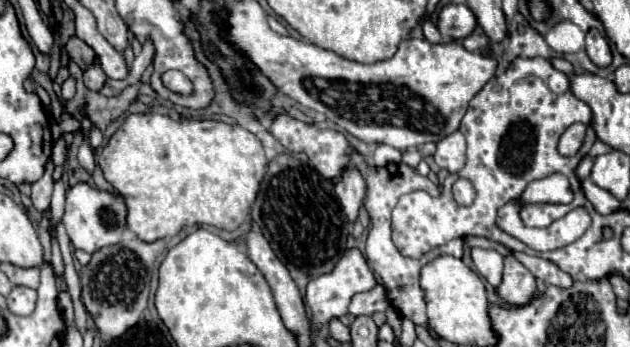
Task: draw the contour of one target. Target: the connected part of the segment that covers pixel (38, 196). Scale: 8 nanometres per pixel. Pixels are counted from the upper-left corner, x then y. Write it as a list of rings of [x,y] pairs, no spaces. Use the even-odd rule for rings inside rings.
[[[49,160],[47,166],[45,166],[43,176],[37,182],[31,184],[31,202],[33,202],[33,206],[39,212],[47,210],[49,202],[51,202],[51,192],[53,192],[53,178],[51,178],[51,174],[53,174],[53,168],[55,168],[55,164]]]

